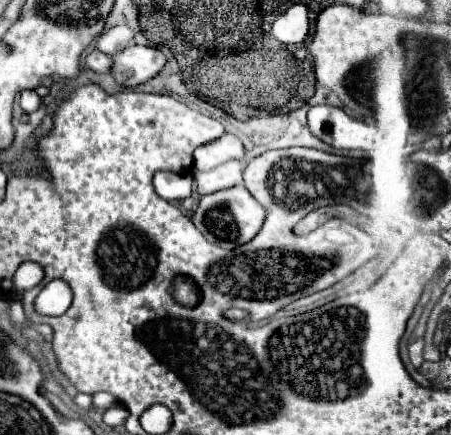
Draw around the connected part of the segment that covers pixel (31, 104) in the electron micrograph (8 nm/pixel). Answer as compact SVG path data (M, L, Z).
M23 90L21 96L19 96L19 104L27 114L31 114L41 106L41 98L37 96L35 90Z

